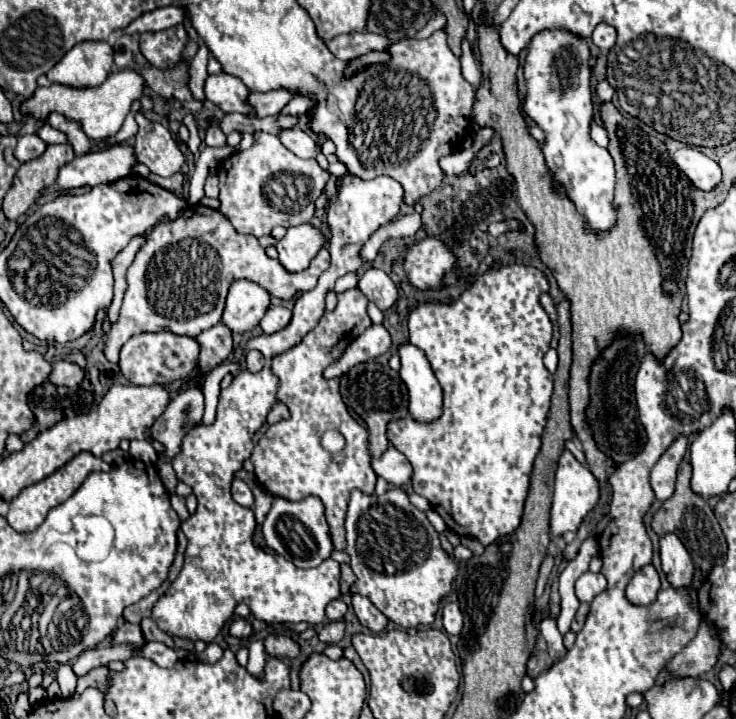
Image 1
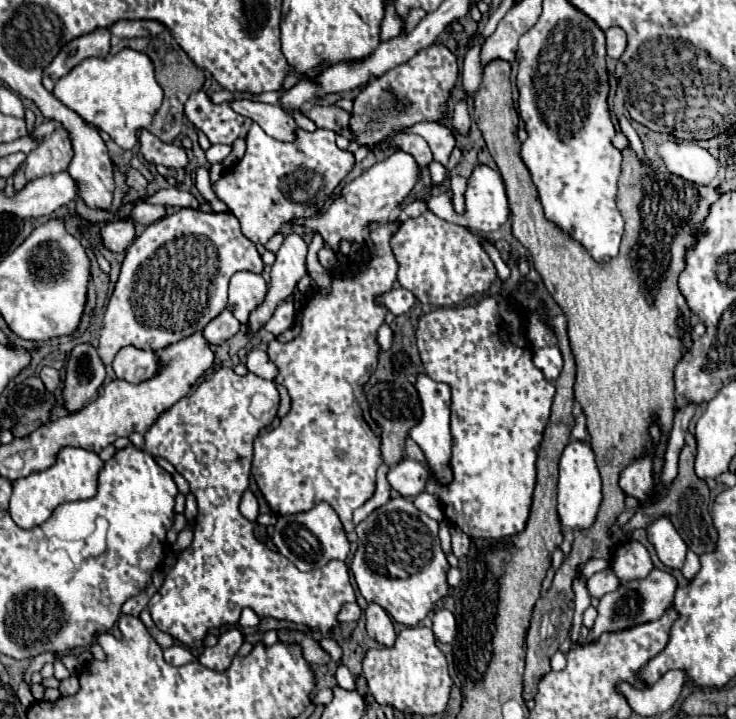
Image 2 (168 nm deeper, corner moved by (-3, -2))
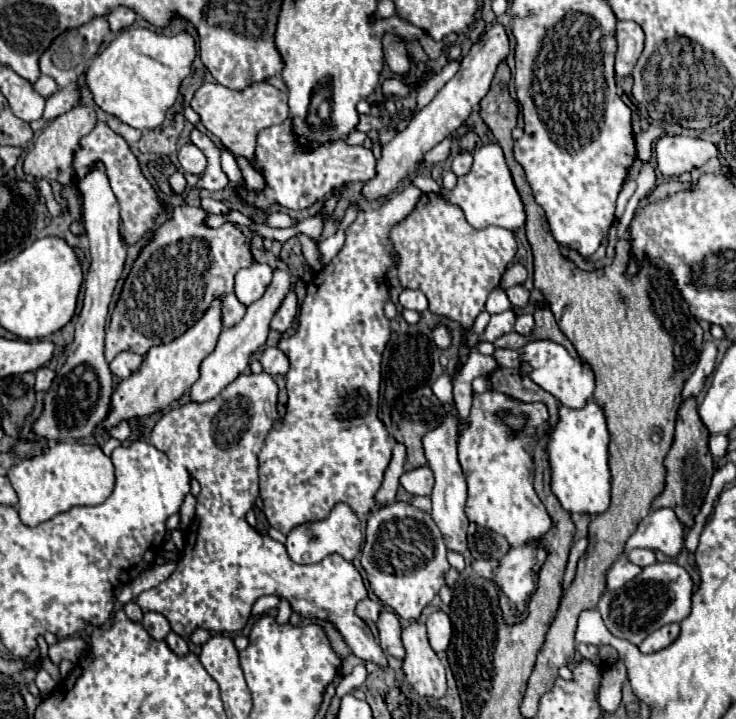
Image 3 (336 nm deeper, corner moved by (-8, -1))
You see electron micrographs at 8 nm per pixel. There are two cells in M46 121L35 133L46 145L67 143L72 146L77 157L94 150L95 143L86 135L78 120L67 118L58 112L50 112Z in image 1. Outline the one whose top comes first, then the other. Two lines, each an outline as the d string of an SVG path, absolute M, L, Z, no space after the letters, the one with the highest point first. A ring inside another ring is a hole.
M50 112L46 121L52 128L66 136L67 144L72 146L77 157L89 154L94 150L95 143L86 135L78 120L67 118L64 114L58 112Z
M47 123L41 124L35 134L37 134L37 137L39 137L41 141L46 142L46 145L67 143L66 136Z

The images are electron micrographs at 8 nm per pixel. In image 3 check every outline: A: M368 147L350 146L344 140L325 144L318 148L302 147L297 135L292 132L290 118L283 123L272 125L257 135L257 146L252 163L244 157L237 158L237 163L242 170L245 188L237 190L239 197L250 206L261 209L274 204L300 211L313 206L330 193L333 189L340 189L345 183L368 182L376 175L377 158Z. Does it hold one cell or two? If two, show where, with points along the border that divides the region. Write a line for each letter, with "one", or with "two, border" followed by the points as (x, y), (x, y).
A: two, border (251, 163), (264, 180), (264, 185), (257, 191), (245, 188)

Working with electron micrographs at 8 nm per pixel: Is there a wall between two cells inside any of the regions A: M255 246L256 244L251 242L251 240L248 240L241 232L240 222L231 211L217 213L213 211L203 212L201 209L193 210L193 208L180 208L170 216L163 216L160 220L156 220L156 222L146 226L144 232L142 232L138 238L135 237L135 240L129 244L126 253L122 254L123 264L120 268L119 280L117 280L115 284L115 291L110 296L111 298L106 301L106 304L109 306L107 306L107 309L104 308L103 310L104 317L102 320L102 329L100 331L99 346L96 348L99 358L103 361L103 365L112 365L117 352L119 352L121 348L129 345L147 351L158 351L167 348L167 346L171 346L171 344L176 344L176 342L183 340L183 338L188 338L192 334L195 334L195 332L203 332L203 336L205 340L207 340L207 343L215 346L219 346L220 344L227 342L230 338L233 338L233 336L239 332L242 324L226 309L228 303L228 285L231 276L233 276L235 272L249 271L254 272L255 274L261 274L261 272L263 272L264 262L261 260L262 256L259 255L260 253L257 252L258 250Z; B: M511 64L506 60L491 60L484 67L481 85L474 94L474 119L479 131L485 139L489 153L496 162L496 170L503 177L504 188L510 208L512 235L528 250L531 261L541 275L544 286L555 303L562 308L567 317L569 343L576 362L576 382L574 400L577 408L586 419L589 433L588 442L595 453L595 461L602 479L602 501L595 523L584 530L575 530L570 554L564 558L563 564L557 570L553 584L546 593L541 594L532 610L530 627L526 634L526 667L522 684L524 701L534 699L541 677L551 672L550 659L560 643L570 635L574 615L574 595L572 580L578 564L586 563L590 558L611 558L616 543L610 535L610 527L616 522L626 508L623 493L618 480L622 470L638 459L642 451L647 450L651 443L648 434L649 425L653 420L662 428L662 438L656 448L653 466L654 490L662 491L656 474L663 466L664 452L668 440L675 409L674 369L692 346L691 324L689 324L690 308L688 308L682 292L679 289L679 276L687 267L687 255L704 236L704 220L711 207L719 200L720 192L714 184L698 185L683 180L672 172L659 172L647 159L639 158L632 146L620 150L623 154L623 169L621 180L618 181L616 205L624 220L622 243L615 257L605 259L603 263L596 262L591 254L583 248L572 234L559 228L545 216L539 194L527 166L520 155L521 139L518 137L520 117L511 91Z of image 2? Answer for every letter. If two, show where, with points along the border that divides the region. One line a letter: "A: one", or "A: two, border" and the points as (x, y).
A: two, border (226, 309), (223, 309), (202, 331)
B: one

